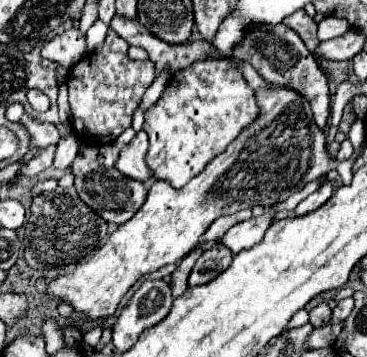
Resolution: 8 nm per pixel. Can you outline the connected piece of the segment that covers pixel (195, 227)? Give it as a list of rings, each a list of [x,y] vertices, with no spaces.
[[[268,84],[266,88],[256,90],[256,100],[260,108],[258,118],[238,134],[238,140],[234,140],[230,148],[226,148],[216,158],[212,158],[206,164],[206,168],[180,190],[170,186],[170,182],[166,180],[154,180],[142,208],[128,222],[118,226],[116,232],[112,232],[110,238],[104,242],[104,246],[100,246],[98,250],[79,260],[74,272],[58,276],[48,286],[46,292],[58,300],[70,302],[72,308],[88,320],[112,316],[120,300],[124,298],[124,294],[130,290],[130,286],[138,278],[166,264],[174,264],[182,260],[200,242],[200,236],[216,218],[234,214],[244,208],[254,208],[258,204],[272,206],[276,202],[284,202],[290,194],[298,192],[304,184],[328,174],[334,168],[334,160],[330,160],[326,152],[326,134],[314,124],[310,102],[300,92],[288,86]]]

